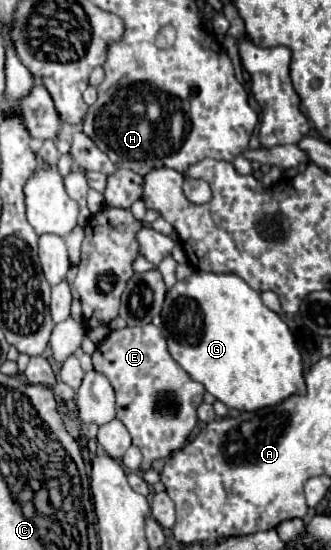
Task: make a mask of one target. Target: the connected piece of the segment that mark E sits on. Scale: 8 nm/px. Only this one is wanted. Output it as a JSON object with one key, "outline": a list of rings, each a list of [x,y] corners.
{"outline":[[[153,324],[137,326],[137,328],[123,328],[113,330],[101,344],[97,344],[97,350],[93,352],[93,366],[99,374],[107,376],[115,394],[117,394],[117,418],[125,424],[129,430],[133,444],[141,450],[143,462],[141,468],[151,468],[151,462],[157,458],[167,458],[171,452],[183,448],[185,440],[189,438],[191,430],[197,424],[197,406],[203,402],[205,388],[199,382],[193,382],[189,374],[171,358],[167,350],[167,342],[161,334],[161,330]]]}

